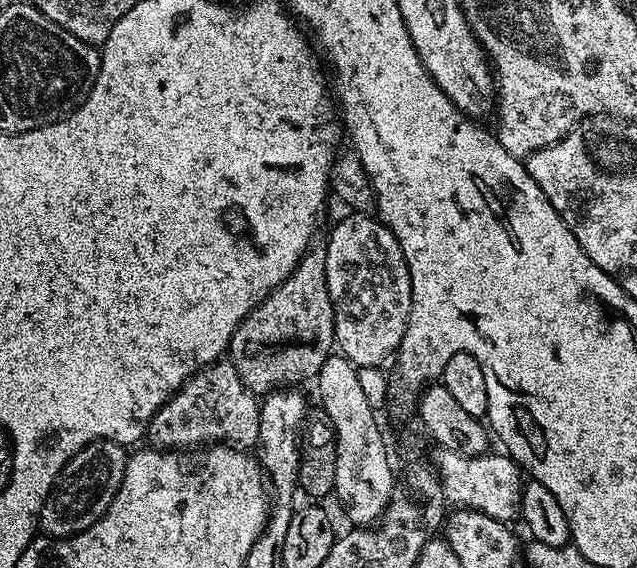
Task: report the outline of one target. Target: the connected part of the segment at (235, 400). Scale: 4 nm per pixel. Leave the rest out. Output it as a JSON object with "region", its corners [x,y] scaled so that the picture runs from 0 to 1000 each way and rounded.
{"region":[[[345,632],[300,662],[250,718],[246,731],[231,745],[228,769],[242,789],[264,794],[300,794],[339,780],[394,787],[388,783],[399,785],[407,773],[407,715],[402,694],[378,674],[372,646],[361,632]]]}

